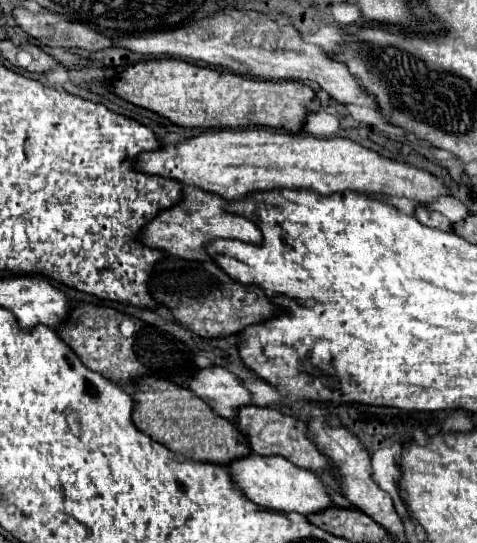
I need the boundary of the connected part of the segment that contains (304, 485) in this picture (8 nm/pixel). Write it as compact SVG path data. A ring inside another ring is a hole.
M250 454L248 458L242 458L240 462L232 462L228 468L240 490L256 504L276 510L276 512L298 512L298 514L316 514L320 510L326 510L334 506L328 486L306 468L298 468L296 464L288 462L282 456L258 456Z

